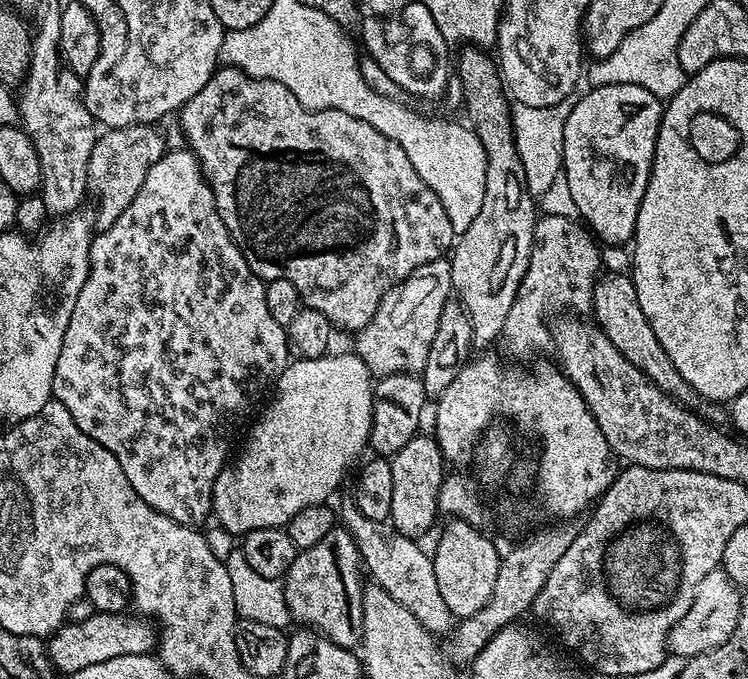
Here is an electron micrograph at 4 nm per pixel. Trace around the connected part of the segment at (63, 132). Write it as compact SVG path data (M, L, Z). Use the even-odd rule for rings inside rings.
M59 11L46 13L36 28L34 24L31 35L30 66L18 88L18 120L38 154L41 178L38 195L46 202L49 217L63 218L81 211L80 203L89 195L90 150L94 150L98 125L90 110L86 110L83 79L66 68L60 58Z

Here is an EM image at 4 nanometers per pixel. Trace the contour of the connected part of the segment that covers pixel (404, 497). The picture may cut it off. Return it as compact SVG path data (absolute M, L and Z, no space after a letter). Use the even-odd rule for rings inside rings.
M418 434L390 458L394 470L394 491L390 502L390 523L403 536L420 538L438 517L438 494L446 475L446 461L435 435Z

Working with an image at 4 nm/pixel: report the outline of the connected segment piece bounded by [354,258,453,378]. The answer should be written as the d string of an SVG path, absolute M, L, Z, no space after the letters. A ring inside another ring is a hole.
M441 258L430 262L428 274L407 276L401 284L394 285L382 298L374 318L366 322L362 331L355 333L354 351L366 362L373 377L390 376L399 372L423 373L426 354L430 354L430 342L438 334L442 310L453 295L450 278L451 259Z

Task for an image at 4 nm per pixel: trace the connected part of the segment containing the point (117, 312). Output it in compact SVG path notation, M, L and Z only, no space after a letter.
M190 150L183 151L165 151L164 156L158 158L158 162L154 162L154 166L150 166L150 174L146 174L146 182L142 182L142 190L138 190L138 194L134 194L134 202L130 202L130 206L126 206L126 210L122 210L122 218L118 218L118 222L114 222L114 226L110 226L110 230L96 232L93 235L92 245L90 246L88 277L82 286L82 291L78 294L78 302L74 302L74 314L70 314L70 326L66 326L66 334L62 338L62 354L58 354L58 366L54 366L52 395L58 402L62 402L62 406L66 406L66 410L70 410L70 418L74 418L74 422L78 426L78 430L82 430L82 434L90 434L90 438L94 438L94 442L98 442L98 446L106 446L106 450L110 450L110 454L114 454L114 458L118 458L118 466L122 466L122 474L126 474L126 478L130 478L130 486L134 486L138 498L142 498L142 502L146 502L146 506L154 506L154 510L166 514L166 518L174 518L174 522L179 524L200 526L204 519L209 519L212 516L214 482L218 478L218 474L223 470L224 465L229 463L230 452L228 456L228 443L232 440L232 431L236 428L236 419L239 416L246 415L255 406L256 399L267 388L269 391L275 385L277 378L283 374L285 368L290 363L290 353L288 351L288 334L285 325L274 322L270 309L266 307L265 281L256 276L254 270L250 270L250 266L246 262L244 255L240 252L239 246L230 238L230 234L218 214L218 206L214 202L212 188L204 177L204 172L200 168L198 158Z

